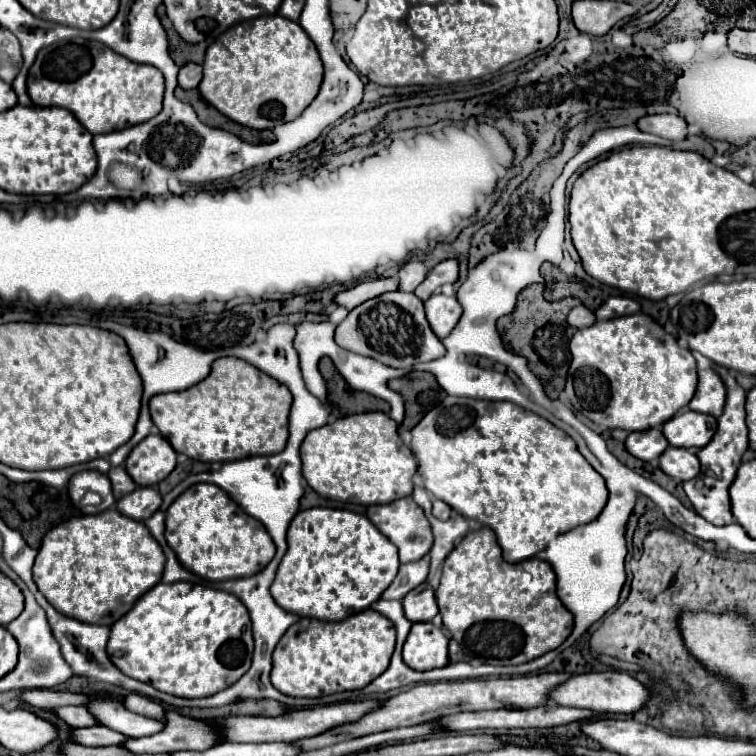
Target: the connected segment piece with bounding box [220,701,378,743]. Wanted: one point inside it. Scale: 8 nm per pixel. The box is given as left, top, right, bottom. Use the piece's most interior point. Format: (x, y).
(295, 725)

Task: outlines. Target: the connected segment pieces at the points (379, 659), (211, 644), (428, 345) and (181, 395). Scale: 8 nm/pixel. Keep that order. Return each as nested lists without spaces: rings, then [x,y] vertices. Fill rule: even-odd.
[[[366,609],[338,623],[300,619],[278,641],[272,661],[272,685],[290,697],[320,697],[366,687],[388,669],[396,631],[378,611]]]
[[[158,583],[144,593],[134,607],[110,629],[108,657],[128,677],[176,697],[210,697],[234,685],[248,669],[254,643],[248,609],[226,591],[196,583]]]
[[[402,291],[386,293],[378,301],[370,299],[352,309],[348,317],[336,327],[334,339],[346,351],[372,357],[396,369],[406,369],[414,363],[434,361],[446,353],[446,347],[434,335],[434,331],[426,321],[422,301],[414,293],[402,293]]]
[[[220,357],[210,375],[178,393],[160,393],[150,399],[150,417],[174,451],[192,459],[238,461],[254,455],[274,455],[288,441],[288,411],[292,395],[286,385],[268,377],[238,357]]]

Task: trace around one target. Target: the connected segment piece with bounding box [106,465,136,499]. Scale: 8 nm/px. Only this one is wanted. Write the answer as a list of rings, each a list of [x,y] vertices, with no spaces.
[[[122,465],[120,467],[110,467],[110,471],[106,473],[106,477],[112,483],[112,489],[114,489],[114,497],[116,499],[122,499],[126,493],[132,493],[136,489],[132,477],[126,473],[126,469]]]

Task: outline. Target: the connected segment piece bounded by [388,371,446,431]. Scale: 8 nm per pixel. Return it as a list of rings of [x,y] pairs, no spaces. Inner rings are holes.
[[[412,371],[406,377],[392,379],[388,385],[402,395],[406,405],[406,417],[400,425],[400,431],[410,431],[432,407],[436,407],[446,397],[436,379],[422,371]]]

